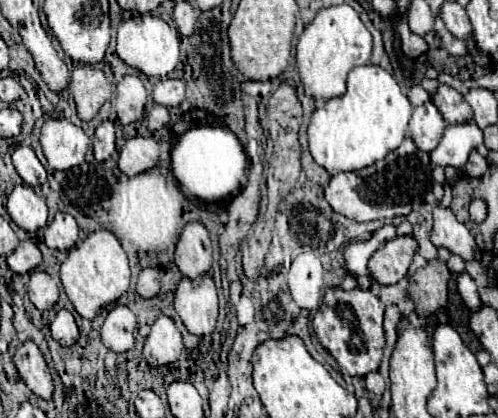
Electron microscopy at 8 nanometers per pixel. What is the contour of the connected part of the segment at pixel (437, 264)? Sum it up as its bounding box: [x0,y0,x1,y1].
[409,261,449,317]

